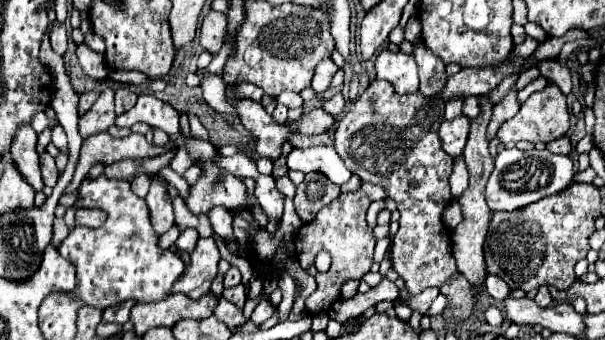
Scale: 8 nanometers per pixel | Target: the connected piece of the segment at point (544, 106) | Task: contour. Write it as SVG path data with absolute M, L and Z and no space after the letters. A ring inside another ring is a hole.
M548 84L544 90L540 92L534 92L520 108L520 112L512 118L512 120L506 120L500 130L498 130L498 138L502 144L508 144L508 142L530 142L530 144L536 144L536 142L550 142L550 140L556 140L560 136L564 136L570 128L570 114L568 114L568 104L566 104L566 96L560 92L560 88L556 88L556 84Z

